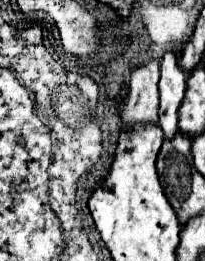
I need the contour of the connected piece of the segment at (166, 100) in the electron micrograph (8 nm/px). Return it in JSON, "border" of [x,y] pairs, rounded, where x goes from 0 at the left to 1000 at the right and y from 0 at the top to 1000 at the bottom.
{"border":[[[805,199],[785,230],[785,414],[776,414],[776,483],[805,506],[805,529],[844,529],[863,506],[863,421],[902,368],[912,284],[863,253],[863,215],[844,199]]]}

